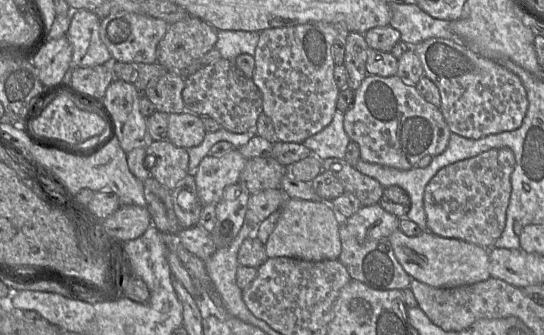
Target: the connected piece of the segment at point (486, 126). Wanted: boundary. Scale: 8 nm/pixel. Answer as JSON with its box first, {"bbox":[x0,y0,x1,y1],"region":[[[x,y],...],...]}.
{"bbox":[411,38,528,140],"region":[[[431,38],[411,49],[419,57],[424,75],[439,89],[440,110],[452,133],[478,140],[516,130],[522,125],[528,110],[528,98],[517,75],[459,41]]]}

